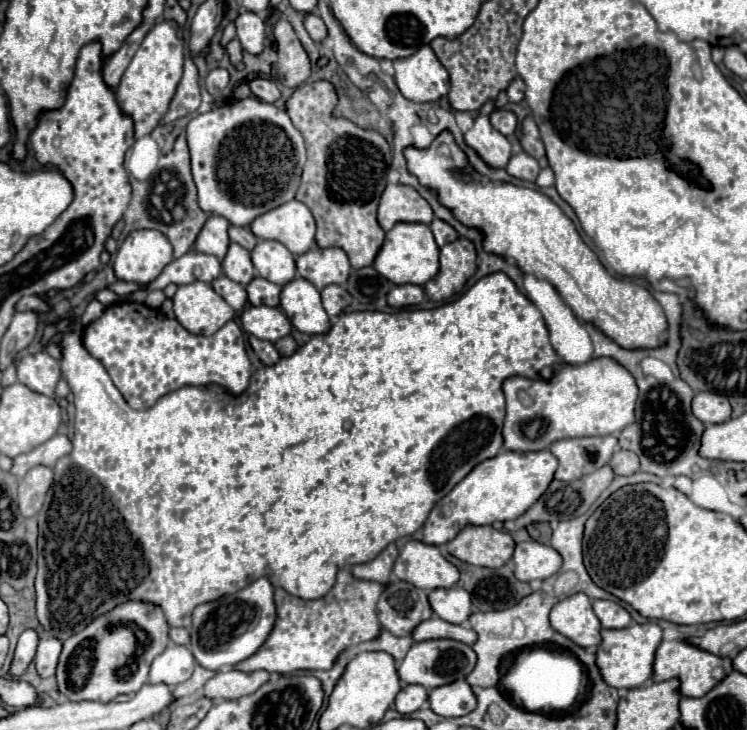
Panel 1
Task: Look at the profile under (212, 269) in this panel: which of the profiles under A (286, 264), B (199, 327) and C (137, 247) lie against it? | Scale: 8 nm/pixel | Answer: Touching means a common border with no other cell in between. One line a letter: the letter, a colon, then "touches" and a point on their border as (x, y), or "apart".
A: apart
B: touches (195, 281)
C: touches (161, 272)

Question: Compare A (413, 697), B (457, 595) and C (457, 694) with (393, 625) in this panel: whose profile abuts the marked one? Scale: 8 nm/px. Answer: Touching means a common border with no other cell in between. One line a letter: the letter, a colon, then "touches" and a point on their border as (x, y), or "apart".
A: apart
B: touches (429, 604)
C: apart

